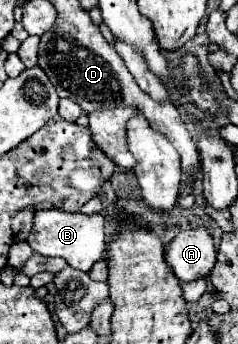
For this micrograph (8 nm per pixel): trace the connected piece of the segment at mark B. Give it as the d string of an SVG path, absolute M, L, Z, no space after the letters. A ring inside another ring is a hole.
M58 209L36 211L32 233L28 235L28 245L44 257L62 257L66 263L80 271L90 271L96 261L106 259L106 235L102 215L82 215Z

